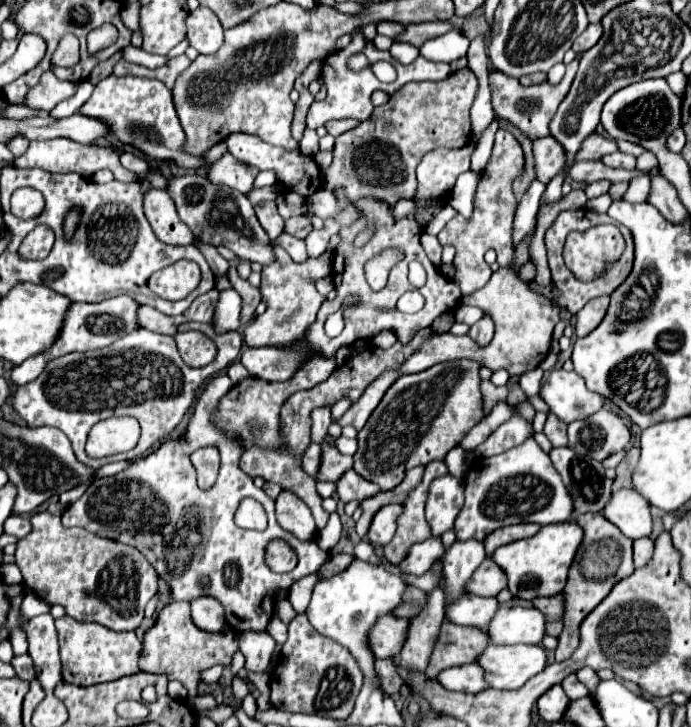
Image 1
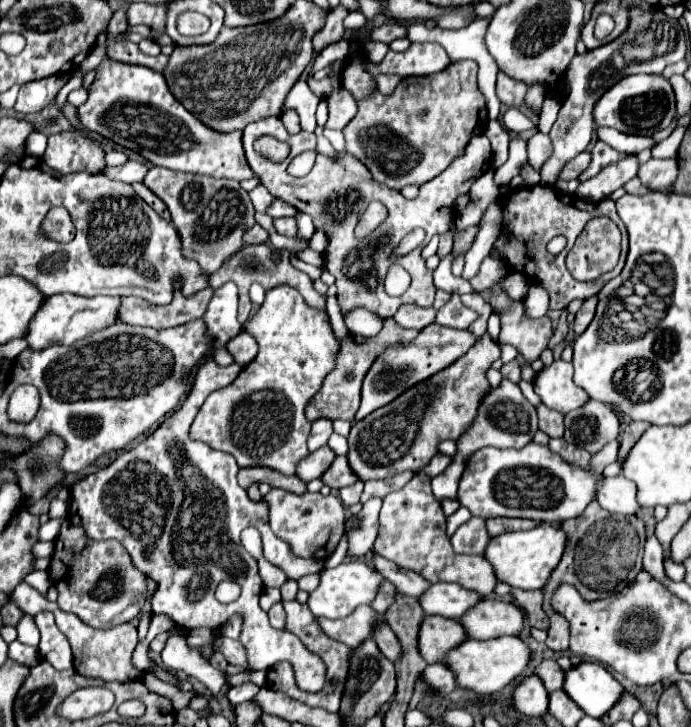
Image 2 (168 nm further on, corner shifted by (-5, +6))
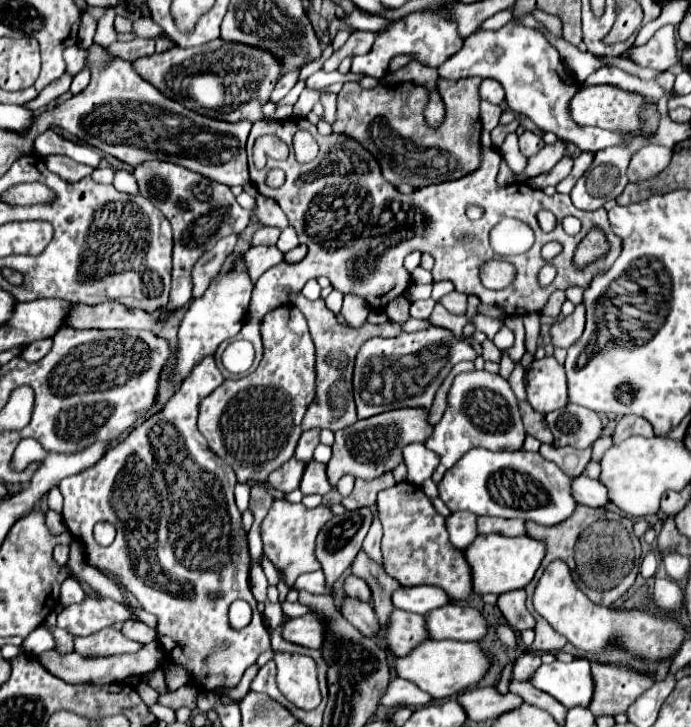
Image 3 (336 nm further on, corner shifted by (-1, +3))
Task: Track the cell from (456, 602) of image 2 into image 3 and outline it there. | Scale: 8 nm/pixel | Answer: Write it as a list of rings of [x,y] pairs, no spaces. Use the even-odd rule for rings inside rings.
[[[399,587],[399,591],[391,595],[391,601],[397,609],[425,615],[427,611],[447,605],[449,597],[445,591],[439,591],[439,587]]]

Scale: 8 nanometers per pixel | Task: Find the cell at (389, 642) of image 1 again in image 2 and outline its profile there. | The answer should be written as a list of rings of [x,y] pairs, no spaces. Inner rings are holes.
[[[359,606],[351,616],[341,620],[327,620],[319,618],[319,624],[323,632],[339,642],[345,642],[351,648],[359,648],[367,638],[373,636],[379,622],[383,622],[385,616],[375,612],[371,606]]]

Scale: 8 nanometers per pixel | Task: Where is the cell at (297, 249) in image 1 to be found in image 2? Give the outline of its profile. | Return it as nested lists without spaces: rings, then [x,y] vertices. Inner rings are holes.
[[[255,224],[255,228],[247,230],[243,240],[245,240],[245,244],[265,244],[269,240],[269,232],[263,230],[259,224]]]

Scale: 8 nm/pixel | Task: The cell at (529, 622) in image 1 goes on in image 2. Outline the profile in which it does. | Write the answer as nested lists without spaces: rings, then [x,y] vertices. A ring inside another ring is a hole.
[[[485,598],[467,610],[459,622],[465,626],[467,636],[475,640],[489,640],[505,634],[519,636],[525,628],[525,612],[511,602]]]

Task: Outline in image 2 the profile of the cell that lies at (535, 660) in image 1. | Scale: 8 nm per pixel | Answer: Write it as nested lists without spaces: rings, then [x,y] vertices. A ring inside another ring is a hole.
[[[503,636],[493,640],[469,638],[461,646],[453,648],[443,662],[455,670],[461,688],[469,688],[479,694],[493,694],[523,676],[525,668],[531,662],[531,650],[525,644],[525,640],[519,636]]]

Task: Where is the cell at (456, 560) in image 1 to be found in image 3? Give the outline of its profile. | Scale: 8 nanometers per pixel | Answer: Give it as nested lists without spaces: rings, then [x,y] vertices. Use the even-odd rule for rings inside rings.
[[[455,511],[445,519],[445,527],[449,531],[449,541],[457,547],[463,549],[473,543],[477,537],[477,525],[475,525],[475,515],[469,511]]]

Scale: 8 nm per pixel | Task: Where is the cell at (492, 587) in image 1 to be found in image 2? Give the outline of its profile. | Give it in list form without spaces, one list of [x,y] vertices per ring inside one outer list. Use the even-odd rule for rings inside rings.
[[[417,472],[413,480],[383,498],[381,508],[381,528],[375,540],[373,552],[399,564],[401,568],[409,568],[423,578],[435,582],[455,582],[467,590],[477,590],[483,596],[493,594],[497,584],[497,576],[491,564],[483,556],[463,556],[453,552],[449,538],[445,536],[445,516],[441,504],[435,500],[431,492],[431,476],[425,472]]]

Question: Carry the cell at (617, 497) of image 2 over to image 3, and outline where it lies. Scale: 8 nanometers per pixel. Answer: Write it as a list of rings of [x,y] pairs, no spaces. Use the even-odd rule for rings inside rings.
[[[579,475],[571,481],[571,495],[577,503],[589,505],[589,507],[605,507],[609,503],[605,485],[585,475]]]

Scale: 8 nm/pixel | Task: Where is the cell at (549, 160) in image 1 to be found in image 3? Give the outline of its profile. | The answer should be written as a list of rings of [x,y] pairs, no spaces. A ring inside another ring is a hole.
[[[525,131],[523,135],[519,135],[519,149],[521,149],[521,153],[523,153],[525,157],[535,155],[543,145],[545,145],[543,139],[541,139],[539,135],[531,133],[531,131]]]

